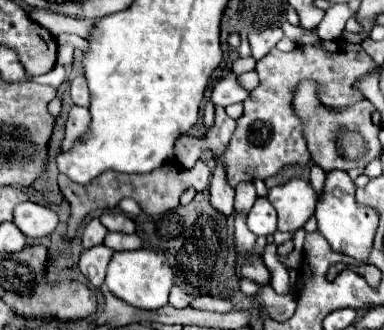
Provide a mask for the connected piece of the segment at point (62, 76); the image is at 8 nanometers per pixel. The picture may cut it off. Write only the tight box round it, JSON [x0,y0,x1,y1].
[34,64,66,88]

